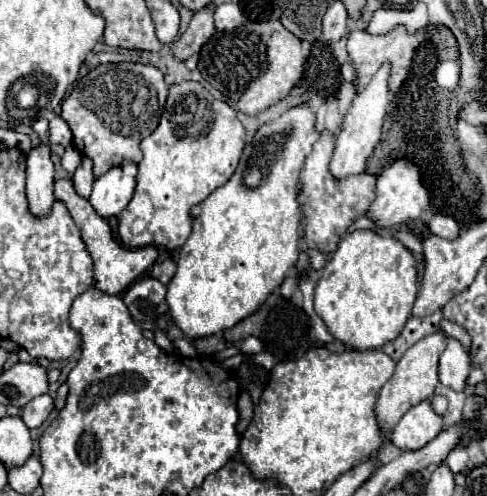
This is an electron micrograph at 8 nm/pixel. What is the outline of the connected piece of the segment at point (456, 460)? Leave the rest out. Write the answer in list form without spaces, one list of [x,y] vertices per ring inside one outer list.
[[[454,448],[448,458],[444,460],[444,464],[452,470],[452,474],[460,474],[468,468],[468,454],[464,448]]]

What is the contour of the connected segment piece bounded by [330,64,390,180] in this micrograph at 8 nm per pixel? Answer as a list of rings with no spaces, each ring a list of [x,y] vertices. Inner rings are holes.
[[[384,64],[372,78],[372,82],[354,98],[350,112],[344,118],[342,124],[342,132],[336,140],[336,148],[334,148],[334,156],[330,160],[330,174],[334,176],[334,180],[344,180],[346,176],[352,174],[362,174],[368,156],[372,154],[374,146],[380,140],[380,130],[382,130],[382,120],[386,114],[386,106],[388,106],[388,72],[390,66]]]

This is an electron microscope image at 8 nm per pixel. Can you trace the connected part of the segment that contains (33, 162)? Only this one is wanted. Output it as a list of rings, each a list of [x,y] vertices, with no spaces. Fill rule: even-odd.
[[[40,146],[26,154],[26,198],[32,216],[44,218],[54,204],[54,166],[50,148]]]

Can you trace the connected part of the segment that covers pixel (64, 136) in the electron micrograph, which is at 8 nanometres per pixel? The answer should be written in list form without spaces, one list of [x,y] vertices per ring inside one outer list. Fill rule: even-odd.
[[[56,116],[50,120],[50,136],[48,136],[48,144],[62,144],[62,146],[70,146],[72,144],[72,132],[68,128],[68,124]]]

